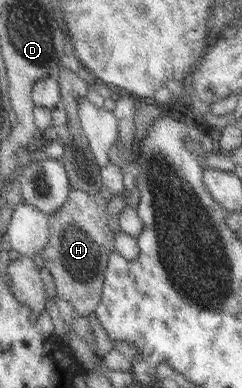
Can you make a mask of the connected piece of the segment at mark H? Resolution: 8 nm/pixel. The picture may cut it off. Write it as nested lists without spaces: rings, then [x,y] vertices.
[[[70,188],[64,205],[47,215],[47,243],[39,252],[43,267],[52,276],[57,298],[66,300],[82,317],[98,304],[106,260],[113,250],[113,233],[106,225],[105,204],[99,193],[90,195]]]

